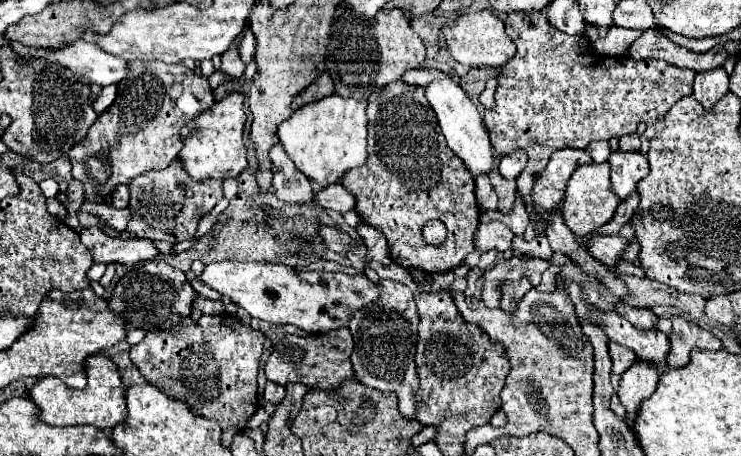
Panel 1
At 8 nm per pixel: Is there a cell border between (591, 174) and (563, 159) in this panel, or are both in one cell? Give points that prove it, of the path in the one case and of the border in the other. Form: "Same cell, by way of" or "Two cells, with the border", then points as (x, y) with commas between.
Two cells, with the border (559, 211), (565, 198), (569, 179), (575, 172), (575, 169), (578, 169), (581, 165), (593, 162)

